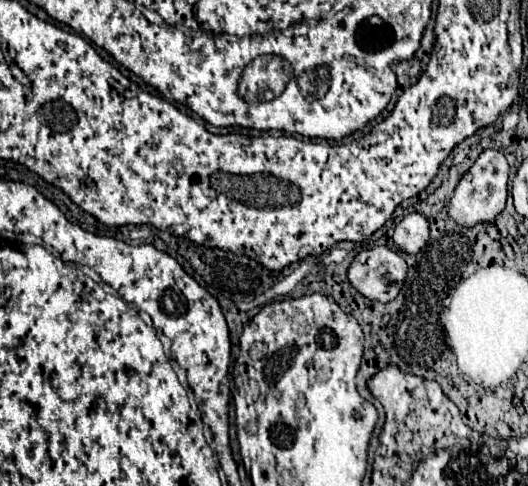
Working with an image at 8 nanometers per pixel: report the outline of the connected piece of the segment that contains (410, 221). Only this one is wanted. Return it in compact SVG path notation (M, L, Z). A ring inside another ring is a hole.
M418 212L404 216L402 222L396 224L392 240L398 250L406 254L418 254L430 240L430 228L428 228L426 216Z

